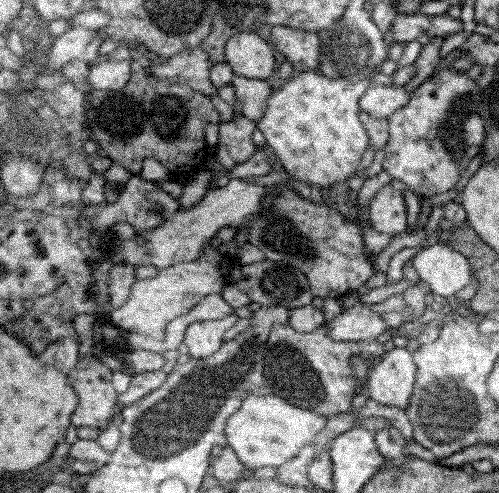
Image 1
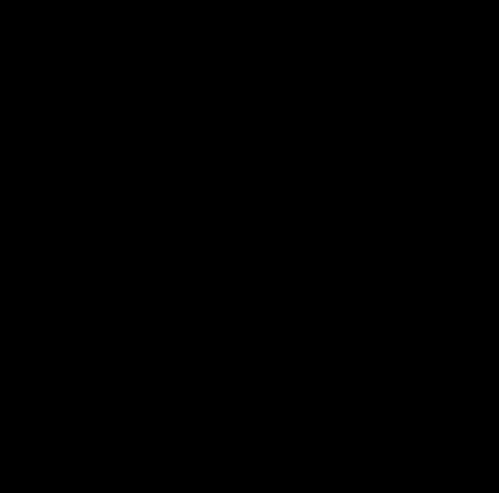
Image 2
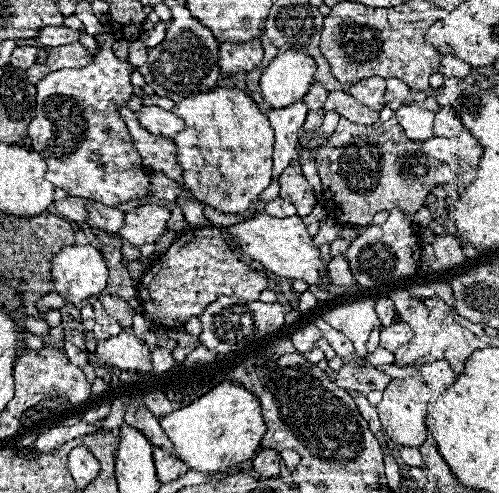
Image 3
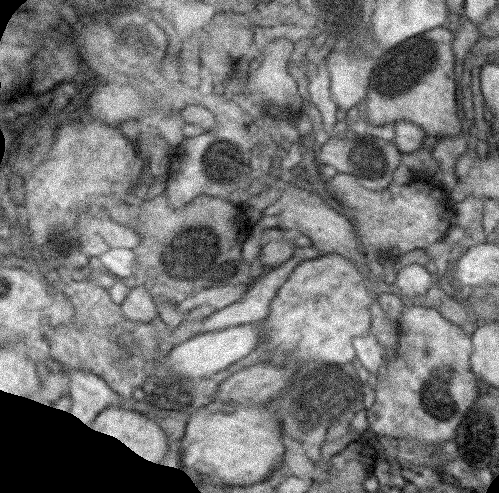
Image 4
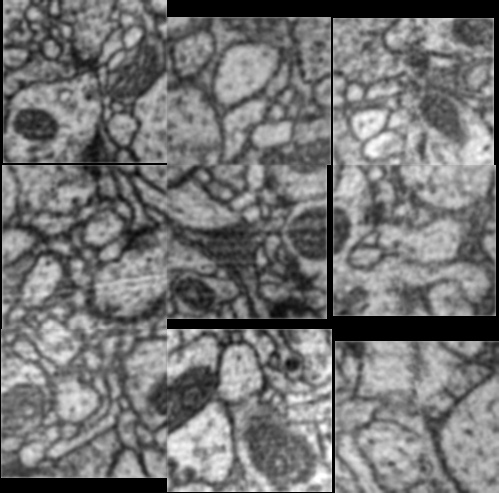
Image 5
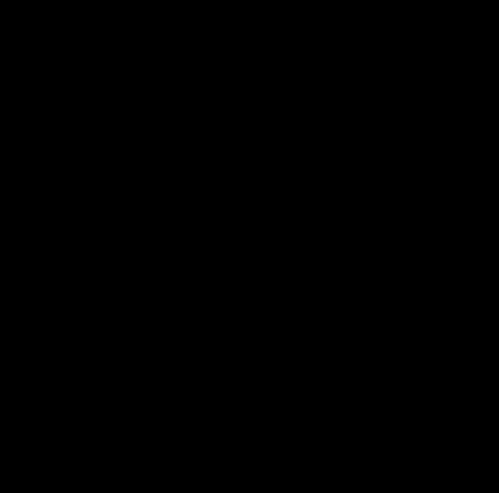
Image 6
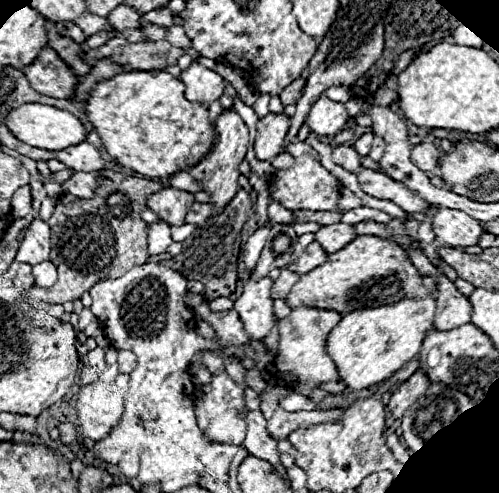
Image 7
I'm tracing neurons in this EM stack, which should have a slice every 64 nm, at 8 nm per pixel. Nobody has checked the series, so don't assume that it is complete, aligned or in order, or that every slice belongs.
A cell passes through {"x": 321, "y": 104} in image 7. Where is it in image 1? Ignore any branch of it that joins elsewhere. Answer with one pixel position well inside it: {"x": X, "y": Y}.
{"x": 447, "y": 272}

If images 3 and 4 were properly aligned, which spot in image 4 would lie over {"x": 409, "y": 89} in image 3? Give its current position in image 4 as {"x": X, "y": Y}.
{"x": 106, "y": 284}

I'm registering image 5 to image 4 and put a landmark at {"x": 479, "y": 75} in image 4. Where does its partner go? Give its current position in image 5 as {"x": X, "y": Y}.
{"x": 101, "y": 400}

